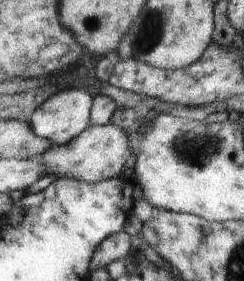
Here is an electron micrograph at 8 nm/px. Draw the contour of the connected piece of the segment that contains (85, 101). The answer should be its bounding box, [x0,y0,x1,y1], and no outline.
[30,89,93,146]

